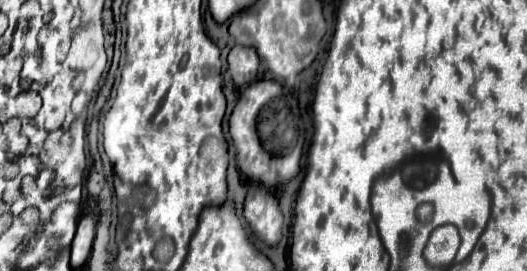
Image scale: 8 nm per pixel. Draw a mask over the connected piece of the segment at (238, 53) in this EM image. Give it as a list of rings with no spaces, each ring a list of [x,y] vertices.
[[[233,46],[229,52],[229,72],[233,76],[233,82],[243,88],[259,78],[259,54],[253,46]]]

